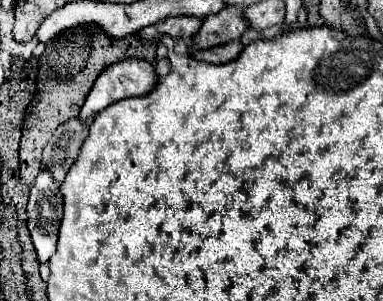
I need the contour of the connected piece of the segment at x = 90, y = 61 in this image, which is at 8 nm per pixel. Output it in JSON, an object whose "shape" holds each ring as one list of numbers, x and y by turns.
{"shape":[[86,25,86,27,74,27,70,31,60,33,58,37,50,39,46,43,46,49,40,57,38,67,38,83,36,83,36,95,26,111,24,127,22,127,22,139,20,139,20,175,24,183,34,183,38,171,42,171,42,151,50,137,54,135,56,127,66,123,72,117,78,117,84,99,88,97,94,81,98,75,122,59,156,59,156,41,138,39,138,33,132,33,124,39,110,39,100,27]]}

